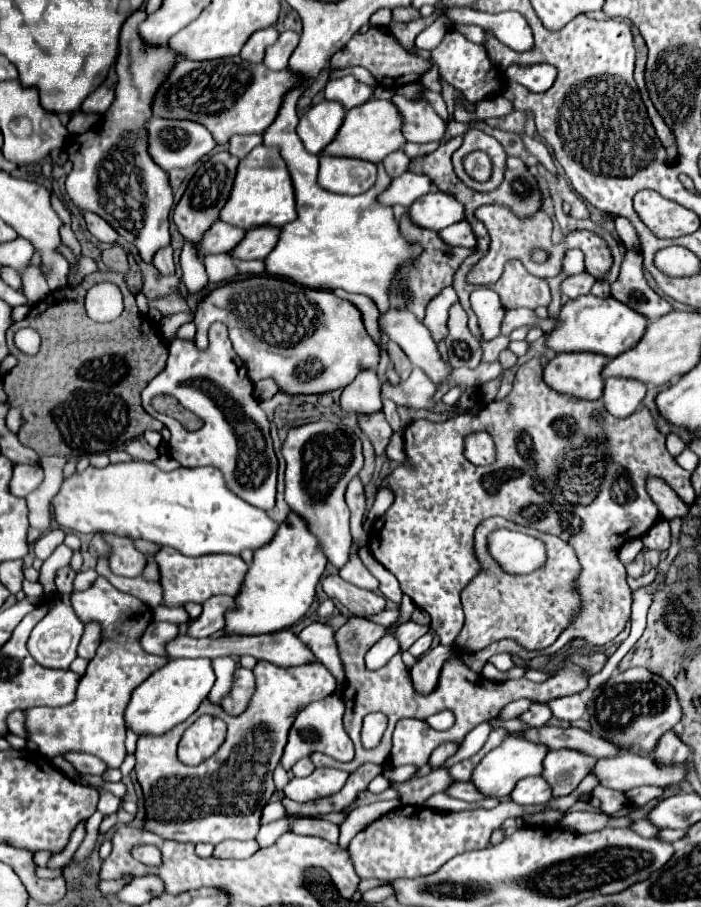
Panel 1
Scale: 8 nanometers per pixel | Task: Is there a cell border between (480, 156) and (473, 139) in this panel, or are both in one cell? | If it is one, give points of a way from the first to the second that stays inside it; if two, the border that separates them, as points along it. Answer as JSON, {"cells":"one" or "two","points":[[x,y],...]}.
{"cells":"two","points":[[492,172],[493,165],[490,156],[485,151],[472,151],[463,158]]}

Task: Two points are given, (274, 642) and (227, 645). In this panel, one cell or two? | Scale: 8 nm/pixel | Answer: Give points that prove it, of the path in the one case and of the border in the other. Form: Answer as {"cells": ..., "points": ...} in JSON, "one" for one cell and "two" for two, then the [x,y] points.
{"cells":"one","points":[[250,651]]}

